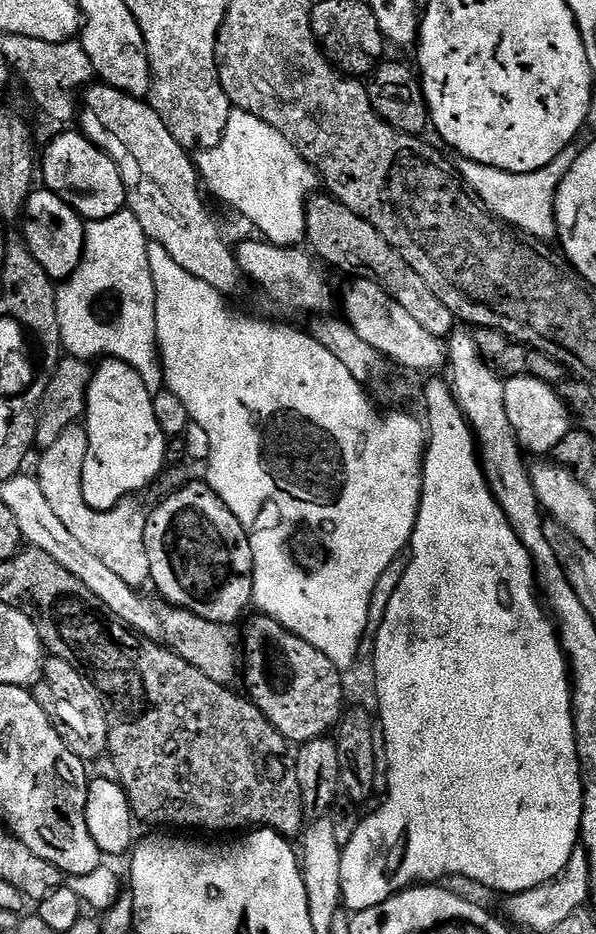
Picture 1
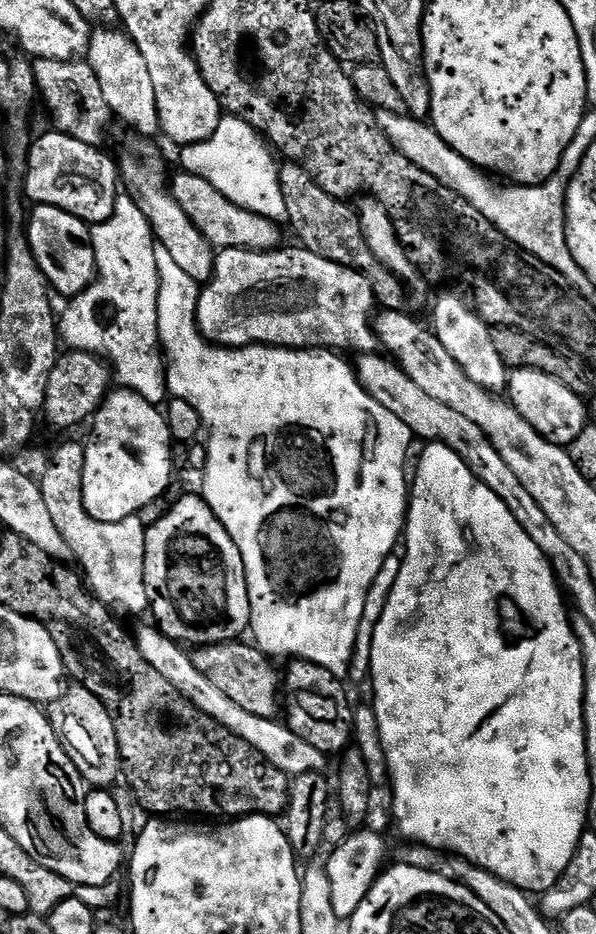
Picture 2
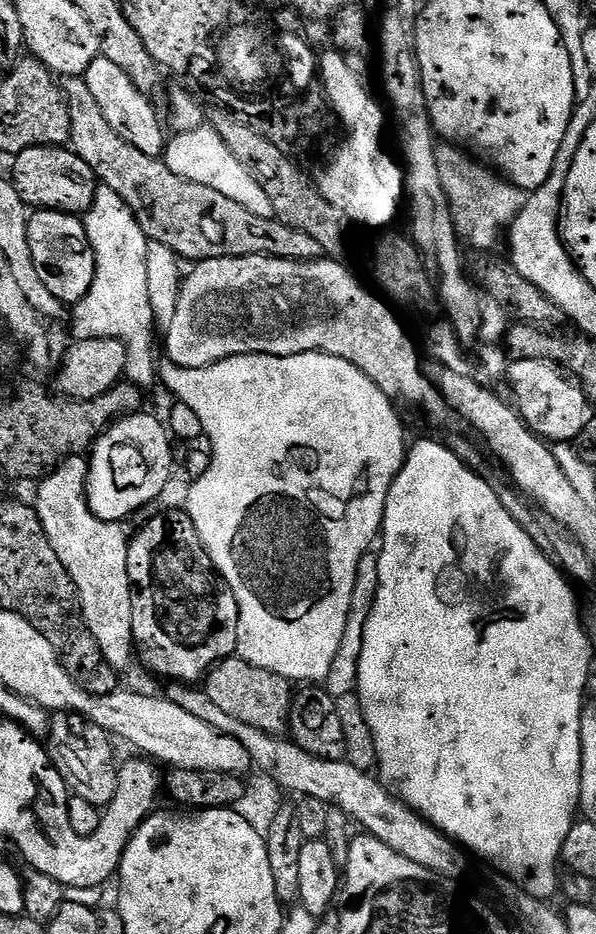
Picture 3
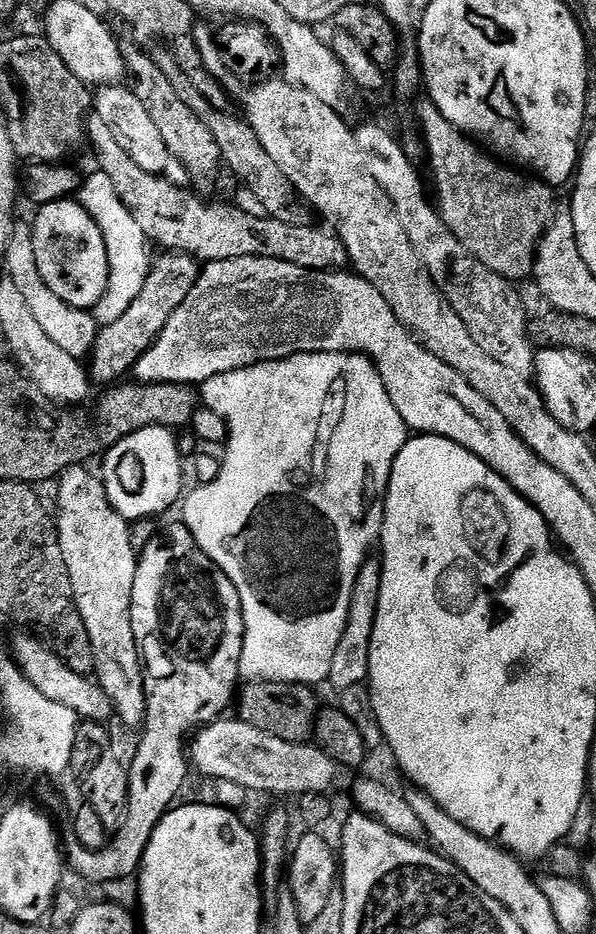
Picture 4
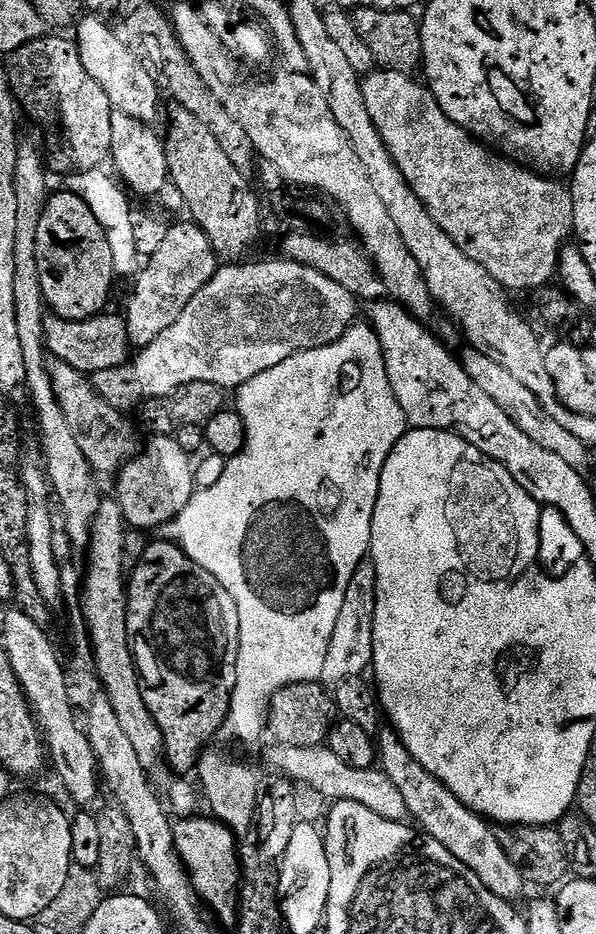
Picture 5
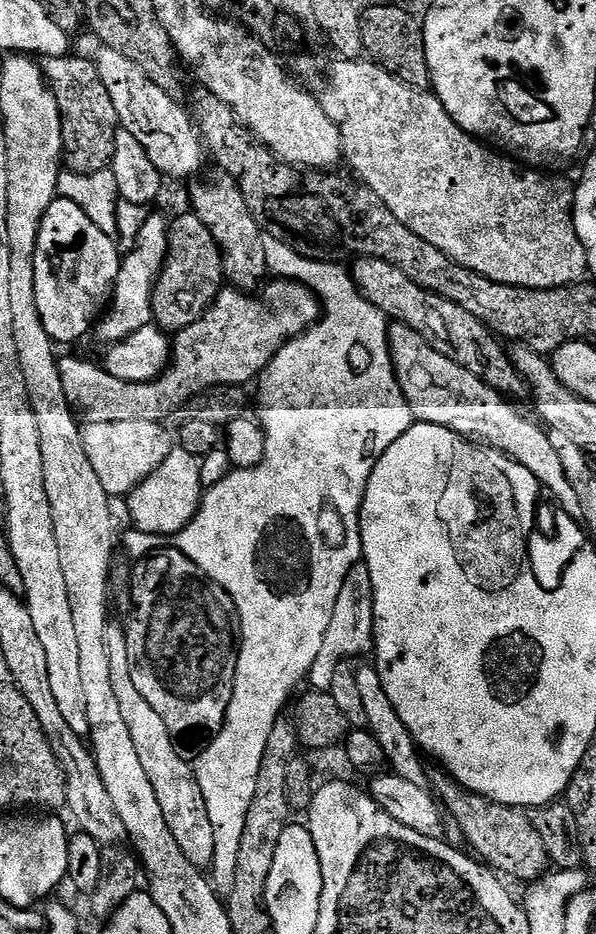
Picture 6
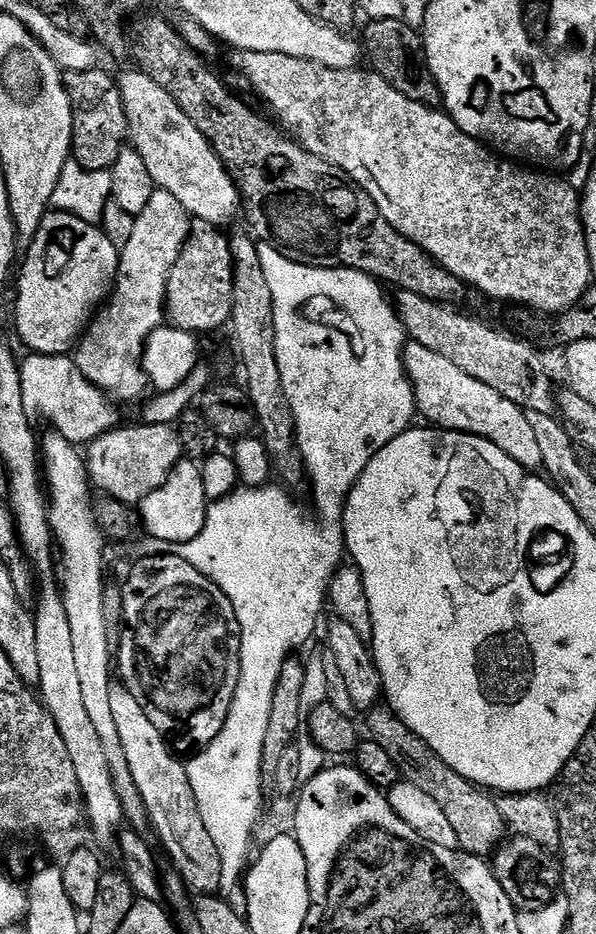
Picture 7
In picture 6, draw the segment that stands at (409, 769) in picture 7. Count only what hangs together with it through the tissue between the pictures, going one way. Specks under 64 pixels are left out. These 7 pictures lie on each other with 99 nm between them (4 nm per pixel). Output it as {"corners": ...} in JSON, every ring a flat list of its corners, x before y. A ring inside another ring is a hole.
{"corners":[[436,768,429,773,428,782,443,809,460,829,461,837,472,846,471,851,487,866,503,877,524,880,531,883,547,871,550,861,545,843,534,830,529,815,521,809,494,803,485,796,474,794,462,787,443,769]]}

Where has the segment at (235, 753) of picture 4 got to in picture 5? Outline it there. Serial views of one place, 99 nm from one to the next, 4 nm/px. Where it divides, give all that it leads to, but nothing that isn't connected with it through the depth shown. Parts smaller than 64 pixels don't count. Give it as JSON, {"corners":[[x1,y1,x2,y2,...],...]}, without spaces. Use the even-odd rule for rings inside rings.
{"corners":[[272,746,268,752,268,760,275,771,286,779,297,784,309,784,314,790,319,790,329,802,345,800,358,802,358,806,366,806,366,810,374,810,378,818,386,818,390,822,405,823,409,819,408,807,402,798,398,786,390,782,390,778,379,767,355,768,346,766,334,750,327,746,311,748,310,746]]}

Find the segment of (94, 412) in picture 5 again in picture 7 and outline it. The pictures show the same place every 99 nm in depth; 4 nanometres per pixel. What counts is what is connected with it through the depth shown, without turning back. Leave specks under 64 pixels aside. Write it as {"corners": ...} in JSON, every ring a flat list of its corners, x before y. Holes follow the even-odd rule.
{"corners":[[137,422,129,428,117,426,111,432,103,432,86,448,86,463,89,477,97,489,104,491,105,497,129,506,139,506,146,494,154,494,170,470,182,458,180,434,170,424,145,424]]}

